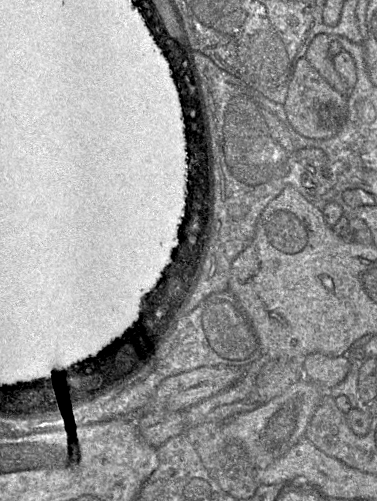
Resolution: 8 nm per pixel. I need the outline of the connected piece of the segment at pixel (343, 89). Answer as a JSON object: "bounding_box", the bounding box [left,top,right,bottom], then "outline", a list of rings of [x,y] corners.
{"bounding_box":[305,34,351,96],"outline":[[[317,34],[309,44],[305,58],[336,91],[348,96],[351,89],[334,67],[329,45],[329,35]]]}

